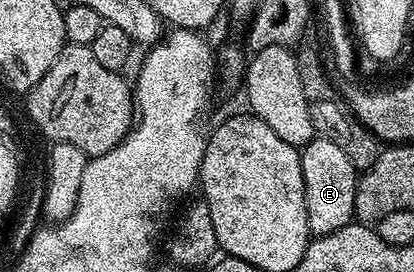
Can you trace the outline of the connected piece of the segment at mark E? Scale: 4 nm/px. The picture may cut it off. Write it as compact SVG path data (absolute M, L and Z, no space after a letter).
M316 135L314 140L304 144L301 158L301 174L305 182L305 214L307 230L312 237L333 234L333 230L341 230L341 226L355 220L355 185L357 170L345 150L337 146L329 138Z

